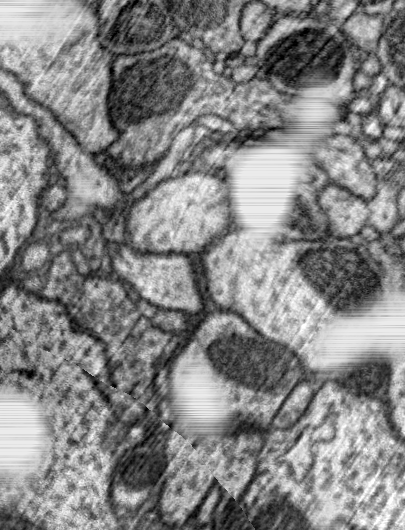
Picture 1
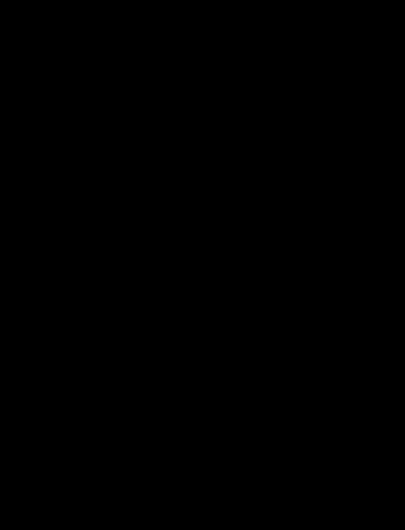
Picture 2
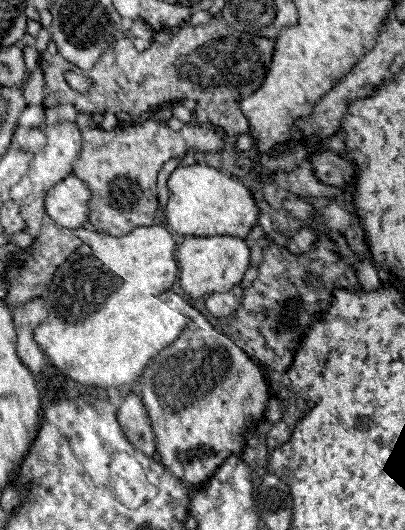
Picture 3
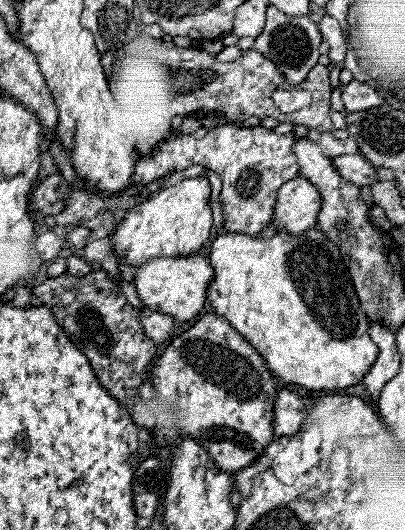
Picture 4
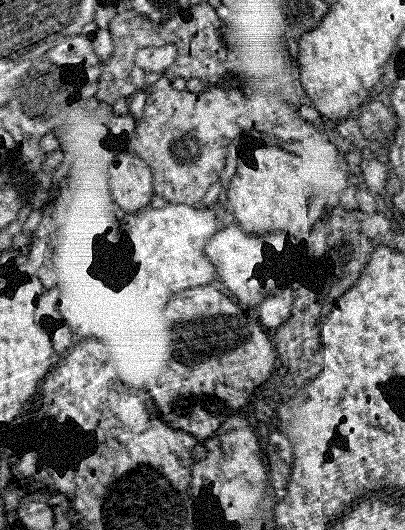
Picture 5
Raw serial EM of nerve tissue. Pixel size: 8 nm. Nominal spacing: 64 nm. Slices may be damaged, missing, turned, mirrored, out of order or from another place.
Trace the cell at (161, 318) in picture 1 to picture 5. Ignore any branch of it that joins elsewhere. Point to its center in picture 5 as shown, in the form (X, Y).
(273, 311)

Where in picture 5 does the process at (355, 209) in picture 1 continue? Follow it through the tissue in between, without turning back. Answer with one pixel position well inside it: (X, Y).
(129, 183)

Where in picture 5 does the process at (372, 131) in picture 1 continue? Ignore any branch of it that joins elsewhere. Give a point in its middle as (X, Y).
(47, 94)

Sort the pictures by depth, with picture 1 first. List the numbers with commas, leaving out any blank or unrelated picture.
1, 3, 4, 5

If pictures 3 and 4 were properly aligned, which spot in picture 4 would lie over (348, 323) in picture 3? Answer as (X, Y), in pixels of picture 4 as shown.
(41, 328)

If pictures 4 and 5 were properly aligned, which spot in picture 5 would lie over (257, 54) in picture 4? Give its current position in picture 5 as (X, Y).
(198, 11)

